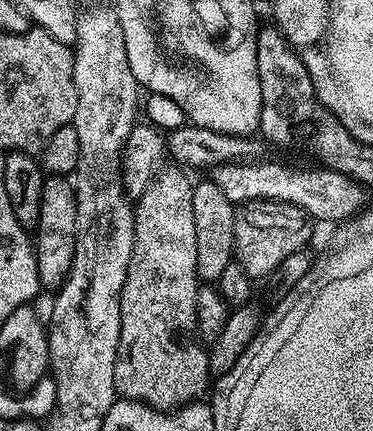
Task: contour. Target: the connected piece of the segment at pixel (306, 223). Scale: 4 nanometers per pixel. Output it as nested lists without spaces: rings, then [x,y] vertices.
[[[263,200],[261,202],[250,202],[239,207],[234,214],[234,260],[251,278],[265,278],[269,276],[288,254],[301,252],[307,247],[310,240],[311,217],[298,210],[291,204],[280,204],[276,200]]]

